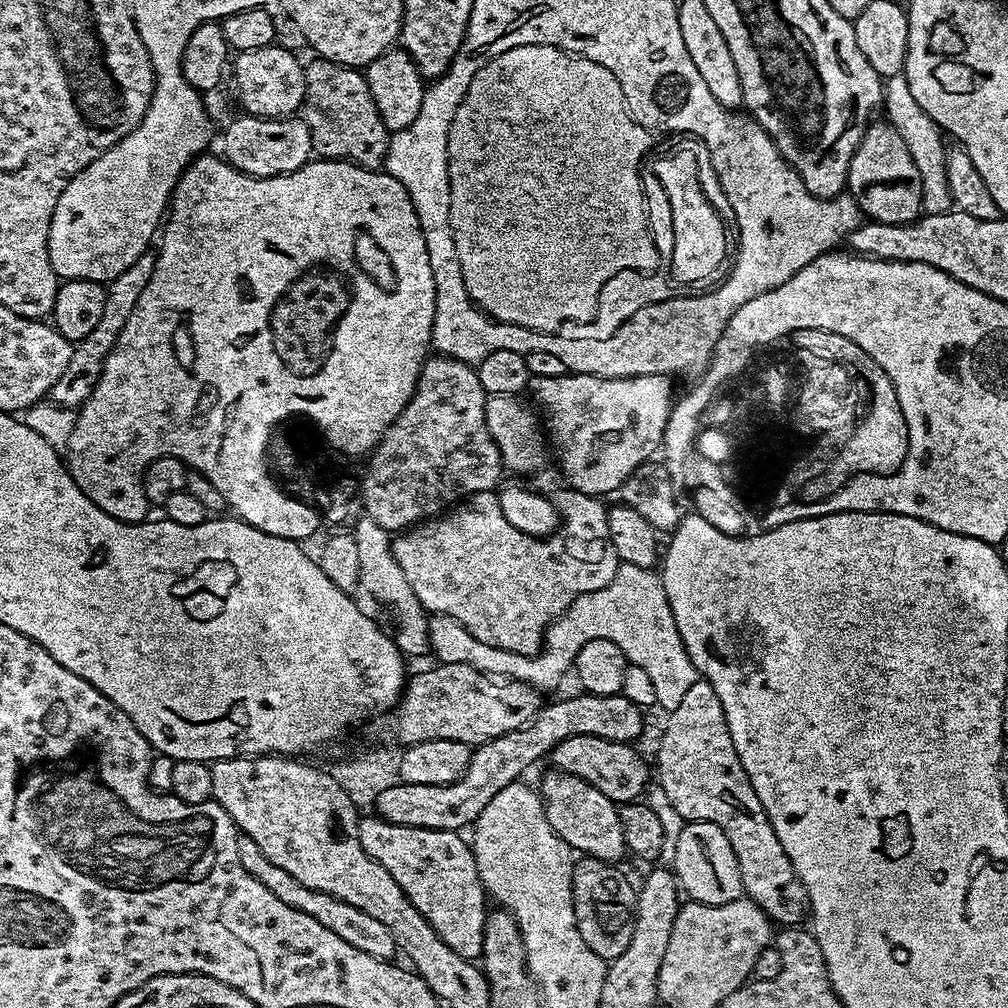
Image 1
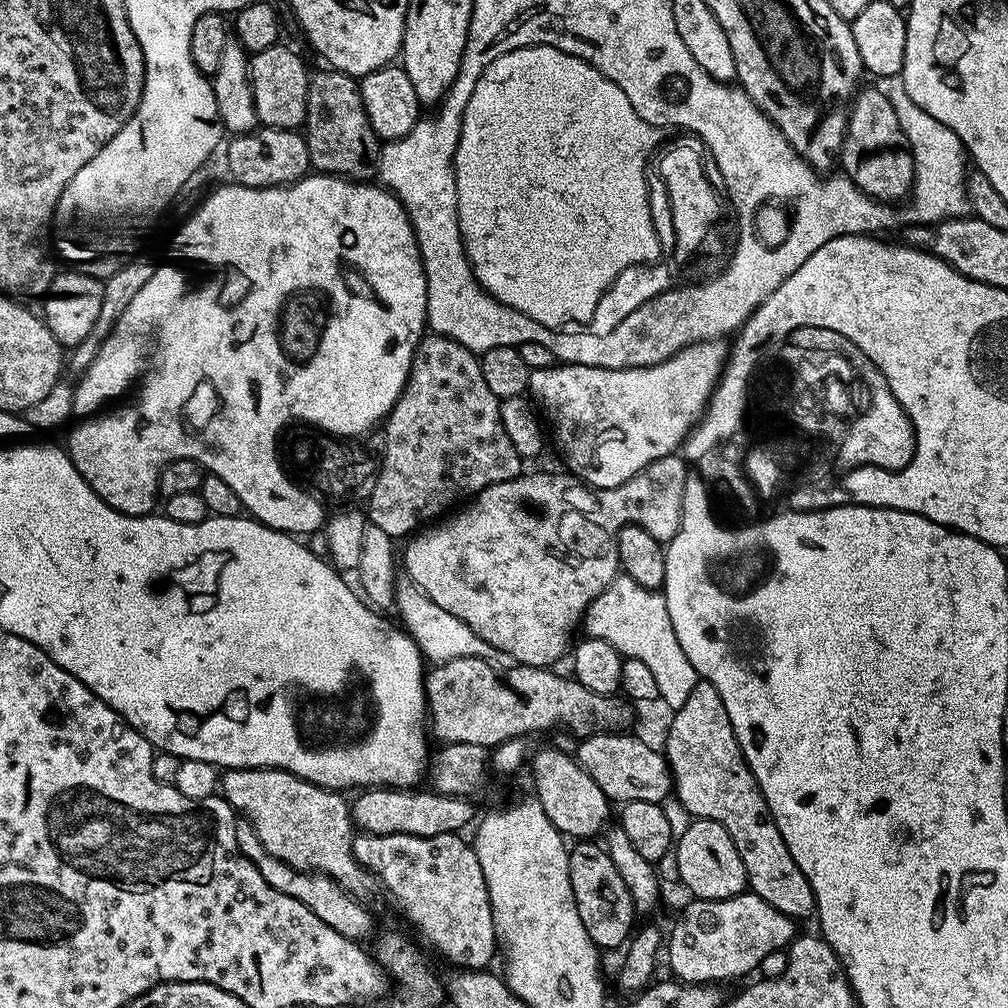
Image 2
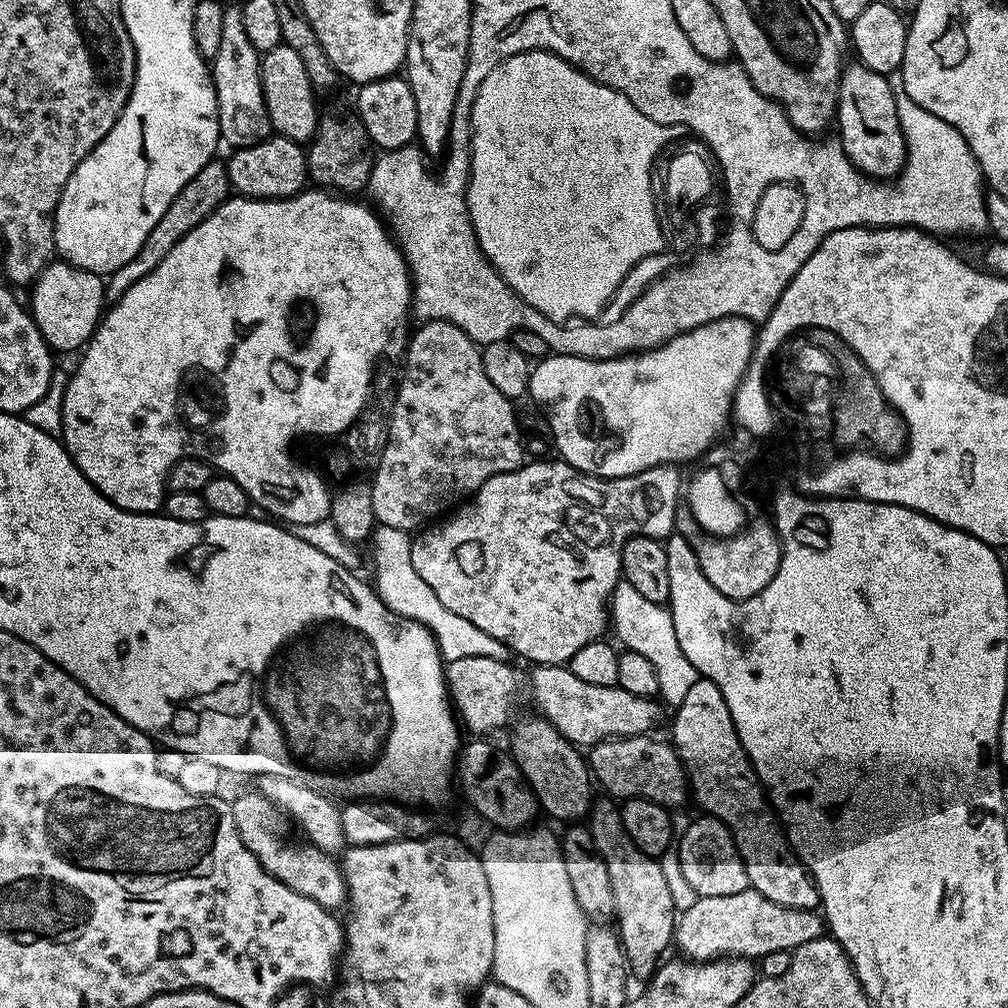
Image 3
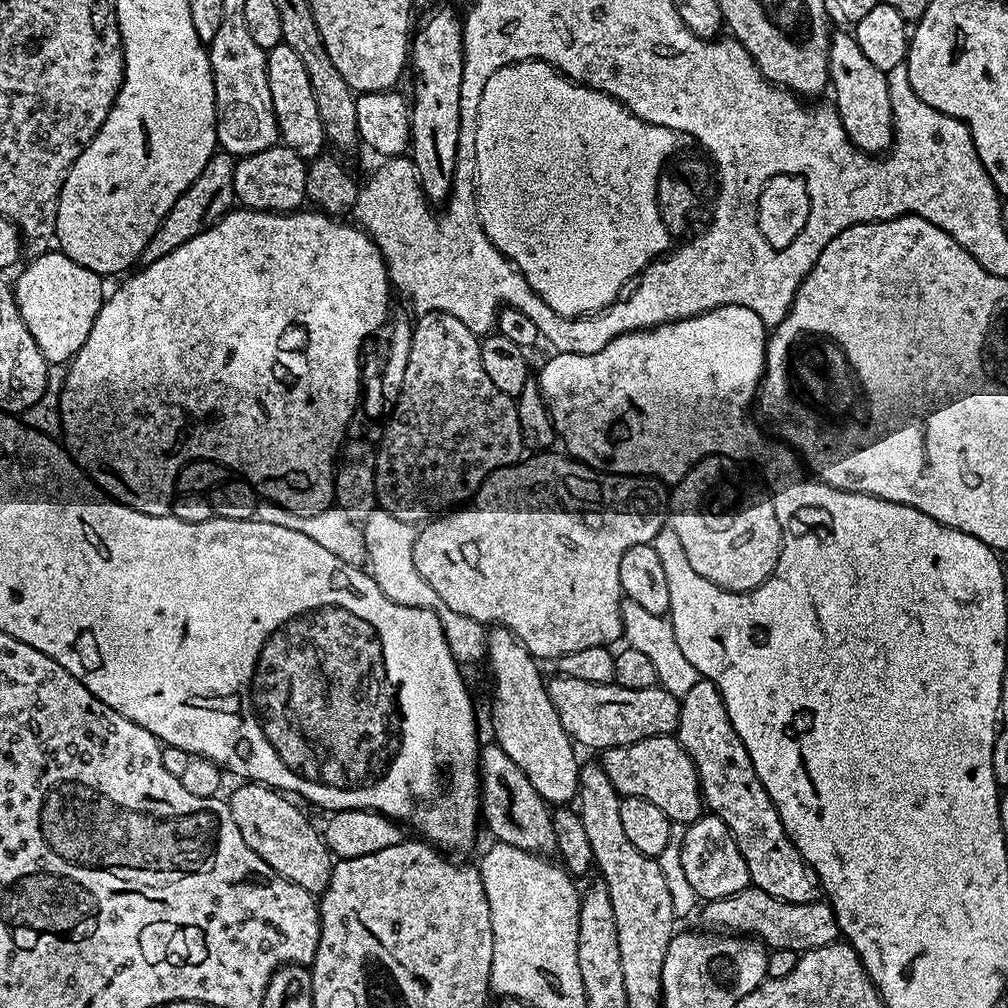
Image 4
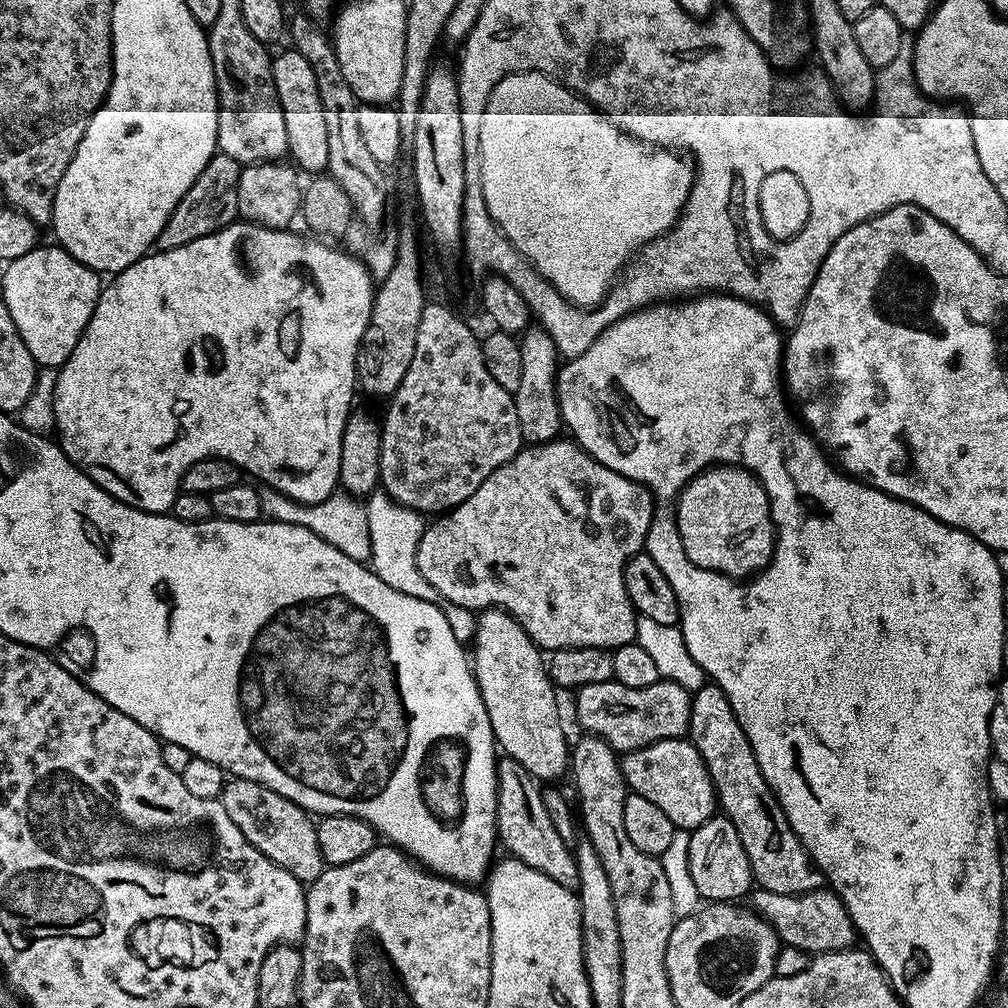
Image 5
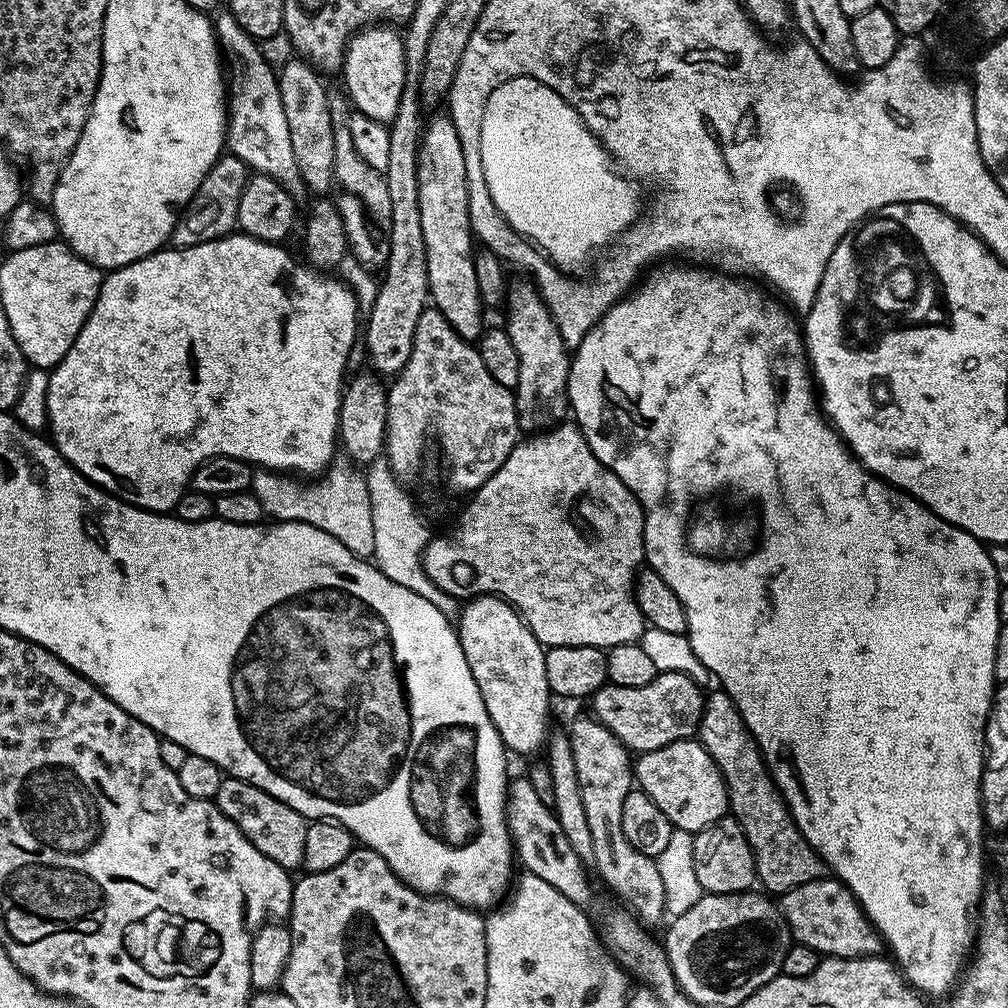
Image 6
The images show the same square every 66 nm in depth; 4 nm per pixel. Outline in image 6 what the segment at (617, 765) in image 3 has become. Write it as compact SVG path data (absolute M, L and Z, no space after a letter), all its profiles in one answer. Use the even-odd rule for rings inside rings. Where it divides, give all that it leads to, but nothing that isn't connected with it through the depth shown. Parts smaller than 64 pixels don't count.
M699 739L670 742L670 746L639 753L634 760L634 780L639 791L645 792L670 818L673 829L695 834L729 815L728 787Z

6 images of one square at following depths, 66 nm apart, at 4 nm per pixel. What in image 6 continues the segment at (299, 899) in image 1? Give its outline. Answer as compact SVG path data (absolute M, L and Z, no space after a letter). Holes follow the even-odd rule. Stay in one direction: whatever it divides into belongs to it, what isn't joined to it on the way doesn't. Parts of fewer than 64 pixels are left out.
M225 775L222 786L218 786L214 802L218 810L222 810L222 814L226 814L226 818L238 826L238 830L242 830L245 838L258 846L262 854L266 854L266 858L289 870L295 870L296 867L299 869L303 865L309 821L298 814L298 810L286 806L286 802L278 802L274 794L266 794L266 790L230 775Z

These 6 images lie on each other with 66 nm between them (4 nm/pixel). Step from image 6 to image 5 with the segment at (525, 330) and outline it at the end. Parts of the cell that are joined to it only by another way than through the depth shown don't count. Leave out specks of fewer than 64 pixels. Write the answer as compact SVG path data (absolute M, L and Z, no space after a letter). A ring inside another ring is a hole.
M532 326L519 337L522 350L522 386L516 391L518 430L525 445L549 444L562 432L560 403L556 397L556 373L558 353L550 334L539 326Z

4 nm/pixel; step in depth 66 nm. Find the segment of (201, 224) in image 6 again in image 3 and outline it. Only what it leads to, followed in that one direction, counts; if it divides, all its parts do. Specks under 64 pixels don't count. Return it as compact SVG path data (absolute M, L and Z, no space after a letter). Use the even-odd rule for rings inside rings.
M220 158L206 162L206 166L202 166L202 170L198 170L198 174L194 174L194 178L190 178L190 182L182 186L182 190L178 190L174 202L166 206L166 214L158 218L158 223L155 224L154 230L150 230L146 242L142 242L142 250L138 250L138 254L134 254L134 258L126 262L126 266L118 266L118 270L107 273L104 286L105 301L120 300L122 294L126 294L130 286L134 286L134 282L142 282L142 278L146 278L146 274L150 274L150 270L154 270L154 266L158 266L158 262L162 262L162 258L166 258L166 254L174 250L174 246L178 246L178 242L182 242L182 238L186 238L190 230L194 230L194 226L198 226L210 214L214 214L214 210L218 210L218 206L229 199L229 196L227 163Z

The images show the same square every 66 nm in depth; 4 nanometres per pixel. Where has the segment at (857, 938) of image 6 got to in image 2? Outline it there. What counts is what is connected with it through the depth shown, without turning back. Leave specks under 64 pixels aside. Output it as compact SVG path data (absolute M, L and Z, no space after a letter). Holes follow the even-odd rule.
M750 890L721 900L693 899L691 903L685 906L680 921L672 928L672 937L666 940L666 956L668 952L671 975L685 984L716 986L721 983L719 980L736 980L747 972L755 973L766 954L774 954L774 950L779 948L787 949L798 935L797 921L793 917L774 910L770 902L758 898Z

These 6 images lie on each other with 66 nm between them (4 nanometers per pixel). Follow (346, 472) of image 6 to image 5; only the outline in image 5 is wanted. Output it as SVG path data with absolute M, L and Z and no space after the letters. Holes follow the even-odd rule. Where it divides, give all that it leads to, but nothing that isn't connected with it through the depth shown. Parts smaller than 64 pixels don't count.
M264 488L260 492L261 510L269 521L277 524L297 524L330 542L334 550L342 550L346 558L354 558L361 562L371 561L370 554L370 522L366 518L364 504L357 497L349 494L333 494L317 504L299 504L286 494L276 492L272 488Z

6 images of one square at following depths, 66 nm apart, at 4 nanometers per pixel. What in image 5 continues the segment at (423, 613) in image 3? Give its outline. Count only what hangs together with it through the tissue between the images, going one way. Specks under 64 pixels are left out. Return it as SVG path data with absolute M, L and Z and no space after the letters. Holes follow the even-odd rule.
M376 490L367 497L364 504L366 518L370 522L370 554L372 555L370 567L386 586L394 586L402 594L410 594L414 598L422 598L422 602L430 602L442 610L442 614L447 612L460 612L463 607L450 598L438 594L426 578L422 578L422 570L418 570L418 542L422 538L426 527L426 520L423 515L398 502L394 502L383 490Z

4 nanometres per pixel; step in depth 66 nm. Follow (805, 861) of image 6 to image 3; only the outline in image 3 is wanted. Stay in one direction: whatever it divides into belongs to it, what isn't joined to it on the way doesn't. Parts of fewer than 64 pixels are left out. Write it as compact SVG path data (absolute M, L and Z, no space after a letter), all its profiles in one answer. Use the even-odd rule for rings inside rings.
M698 678L694 686L690 686L686 698L675 705L676 717L672 720L672 737L670 743L684 764L688 774L691 795L696 796L698 803L704 807L707 815L721 820L732 831L732 840L740 851L742 862L746 866L746 874L750 887L762 898L770 898L770 902L778 902L778 906L790 906L794 910L816 910L820 908L820 895L812 876L805 870L800 859L792 851L783 827L769 801L766 793L748 760L746 750L734 730L734 722L730 718L730 706L726 706L726 698L722 698L722 690L714 686L712 680Z

